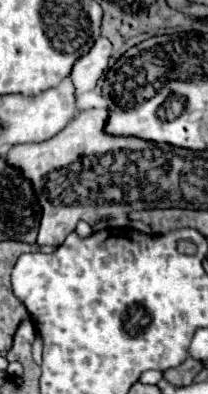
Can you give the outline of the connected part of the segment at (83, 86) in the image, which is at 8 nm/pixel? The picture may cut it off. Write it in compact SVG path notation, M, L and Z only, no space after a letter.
M100 36L94 42L94 46L90 48L90 52L84 54L84 56L80 56L74 62L70 78L72 78L72 84L76 88L76 94L94 90L96 82L100 80L100 76L110 66L110 56L112 56L112 44L106 38Z

